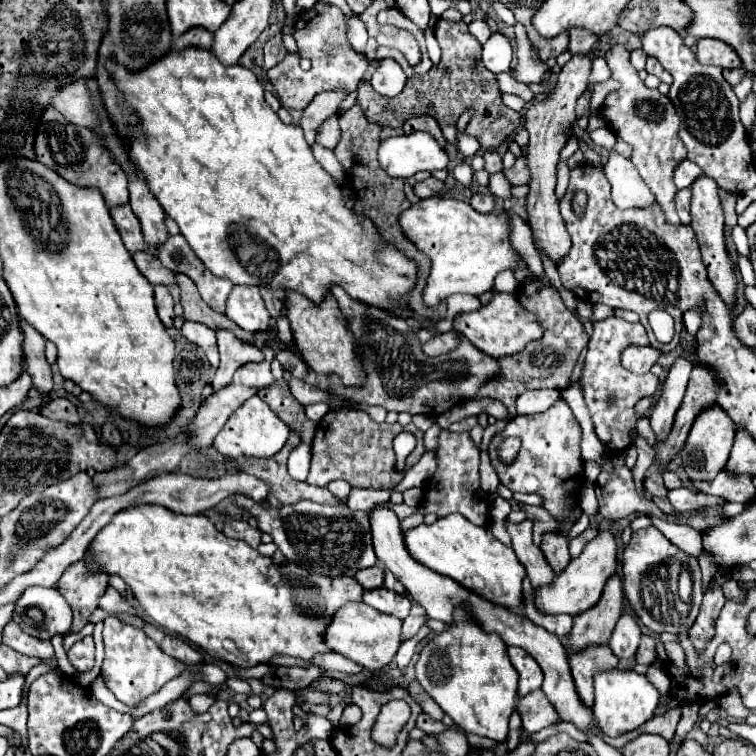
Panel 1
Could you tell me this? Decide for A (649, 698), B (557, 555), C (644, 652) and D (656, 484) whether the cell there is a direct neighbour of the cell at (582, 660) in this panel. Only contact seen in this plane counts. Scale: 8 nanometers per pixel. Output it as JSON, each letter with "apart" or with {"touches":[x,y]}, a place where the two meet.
{"A":{"touches":[593,684]},"B":"apart","C":"apart","D":"apart"}

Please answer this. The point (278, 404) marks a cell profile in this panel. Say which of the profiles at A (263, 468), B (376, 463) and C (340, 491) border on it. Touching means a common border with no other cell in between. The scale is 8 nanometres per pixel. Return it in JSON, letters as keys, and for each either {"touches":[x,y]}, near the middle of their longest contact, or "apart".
{"A":{"touches":[297,435]},"B":{"touches":[314,433]},"C":"apart"}

